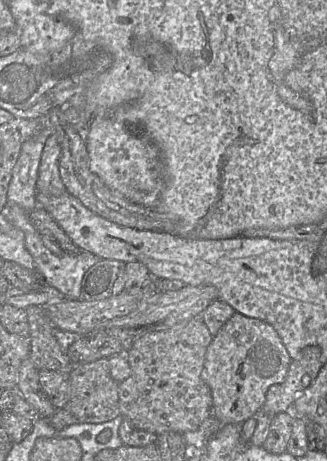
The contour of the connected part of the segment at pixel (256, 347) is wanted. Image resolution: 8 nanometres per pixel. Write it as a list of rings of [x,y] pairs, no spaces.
[[[235,312],[212,337],[205,355],[203,379],[212,394],[212,416],[227,425],[242,424],[257,415],[268,389],[283,382],[291,361],[281,338],[271,325]]]

